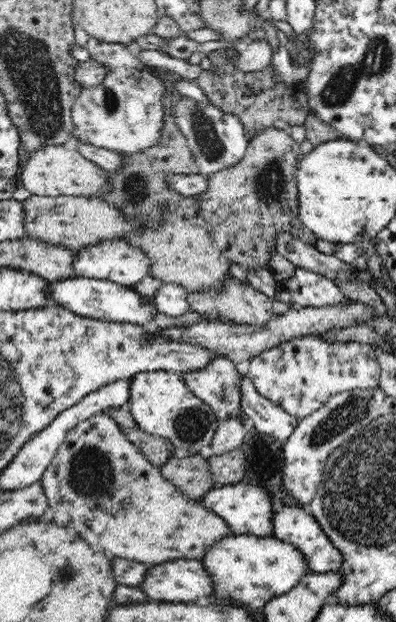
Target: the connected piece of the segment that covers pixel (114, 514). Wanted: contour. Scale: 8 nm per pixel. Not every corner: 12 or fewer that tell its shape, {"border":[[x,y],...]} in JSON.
{"border":[[106,413],[68,431],[40,481],[56,525],[112,518],[147,566],[230,535]]}

